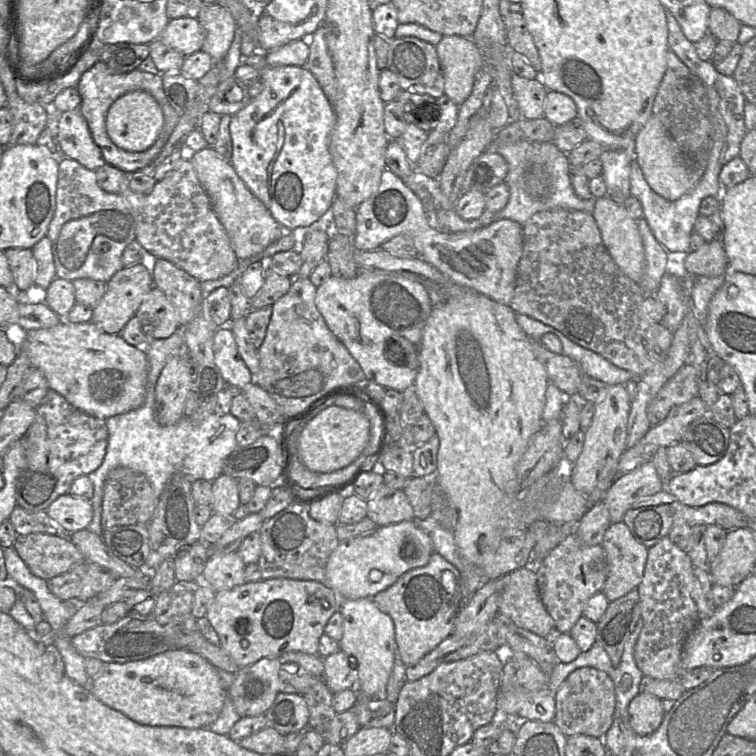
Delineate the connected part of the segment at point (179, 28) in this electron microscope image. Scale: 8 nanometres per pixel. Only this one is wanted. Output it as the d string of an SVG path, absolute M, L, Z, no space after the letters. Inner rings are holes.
M196 17L169 19L164 31L156 40L189 56L202 50L205 31Z

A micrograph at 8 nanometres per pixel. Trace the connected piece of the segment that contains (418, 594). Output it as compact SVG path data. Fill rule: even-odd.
M434 552L424 567L408 571L391 587L372 598L375 605L392 618L397 653L407 667L417 664L452 634L456 618L462 609L462 579L460 577L459 570L454 565ZM444 571L451 571L456 577L456 587L453 592L447 592L443 587Z

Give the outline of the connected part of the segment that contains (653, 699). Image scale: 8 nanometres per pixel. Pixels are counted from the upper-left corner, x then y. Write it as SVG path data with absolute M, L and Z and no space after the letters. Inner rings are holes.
M638 693L628 706L630 726L641 736L653 733L660 726L664 714L662 699L650 693Z

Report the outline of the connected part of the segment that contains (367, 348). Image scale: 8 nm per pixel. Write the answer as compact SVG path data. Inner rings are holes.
M360 270L360 273L351 279L331 275L317 288L315 304L329 329L359 363L367 380L402 393L412 389L420 368L422 331L433 308L427 290L420 282L402 275L375 270ZM396 339L406 339L416 346L415 352L407 355L403 363L396 363L396 357L392 358L390 351L388 352L389 343Z

